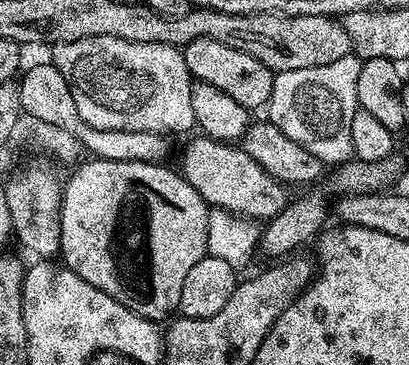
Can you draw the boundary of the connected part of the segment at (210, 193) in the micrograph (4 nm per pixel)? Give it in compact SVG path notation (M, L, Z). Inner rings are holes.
M200 134L184 148L184 168L182 175L194 190L212 208L225 208L228 212L246 218L264 220L277 216L286 203L285 185L275 180L258 162L254 162L243 147L233 146L223 140L212 140Z

